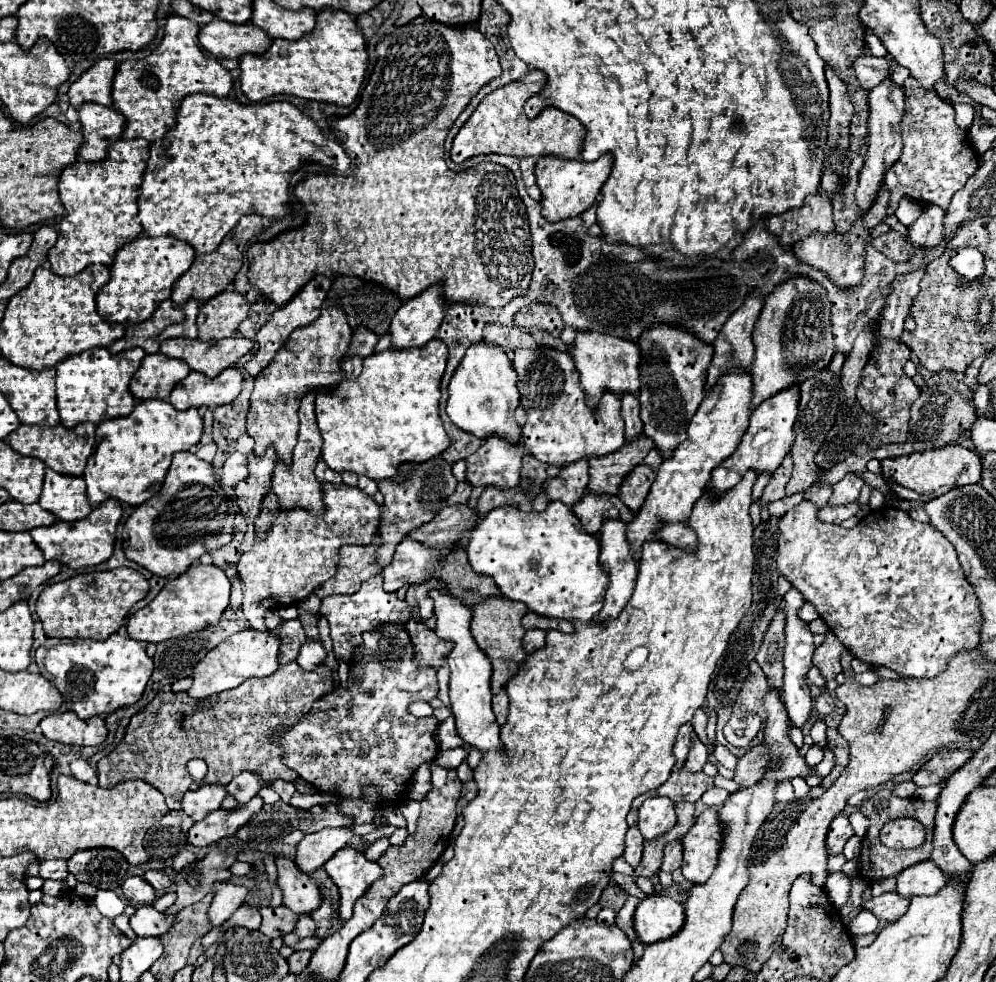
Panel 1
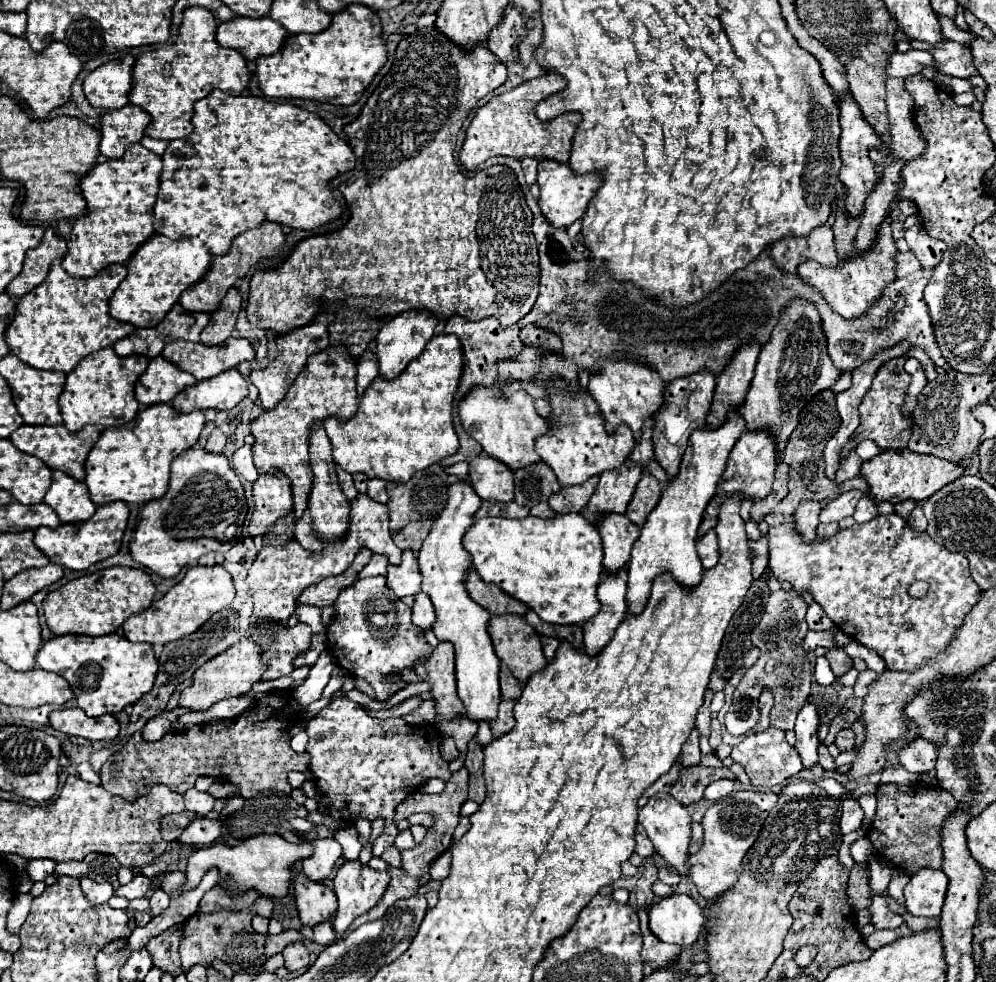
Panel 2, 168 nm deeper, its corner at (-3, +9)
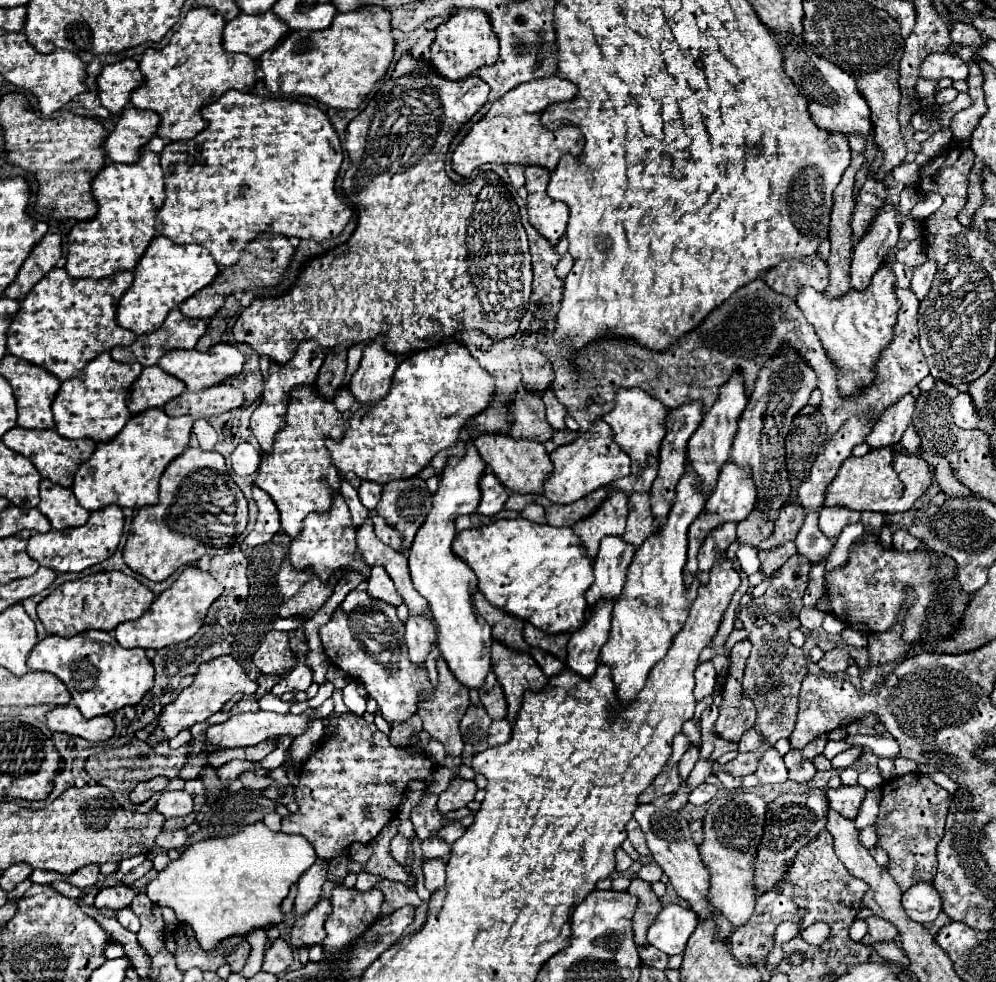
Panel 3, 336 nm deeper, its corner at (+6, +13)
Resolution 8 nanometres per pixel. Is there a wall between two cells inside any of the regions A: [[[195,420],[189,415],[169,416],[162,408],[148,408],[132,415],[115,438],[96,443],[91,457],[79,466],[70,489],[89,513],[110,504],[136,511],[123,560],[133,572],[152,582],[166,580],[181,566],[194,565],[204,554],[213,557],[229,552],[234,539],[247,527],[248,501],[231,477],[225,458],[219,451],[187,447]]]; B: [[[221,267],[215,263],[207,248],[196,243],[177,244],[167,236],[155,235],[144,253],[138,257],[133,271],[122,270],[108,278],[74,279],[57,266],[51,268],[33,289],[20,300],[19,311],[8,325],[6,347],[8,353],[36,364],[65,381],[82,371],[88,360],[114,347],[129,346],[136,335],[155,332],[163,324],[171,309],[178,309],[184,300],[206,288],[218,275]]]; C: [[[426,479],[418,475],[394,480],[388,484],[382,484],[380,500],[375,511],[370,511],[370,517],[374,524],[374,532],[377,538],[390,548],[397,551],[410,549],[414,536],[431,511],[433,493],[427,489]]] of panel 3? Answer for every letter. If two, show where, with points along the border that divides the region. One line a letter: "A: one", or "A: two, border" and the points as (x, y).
A: two, border (186, 446), (164, 468), (159, 479), (157, 500), (152, 504), (139, 507), (136, 511)
B: two, border (132, 271), (131, 282), (115, 305), (115, 321), (135, 335)
C: two, border (374, 512), (402, 536), (402, 545), (405, 549)

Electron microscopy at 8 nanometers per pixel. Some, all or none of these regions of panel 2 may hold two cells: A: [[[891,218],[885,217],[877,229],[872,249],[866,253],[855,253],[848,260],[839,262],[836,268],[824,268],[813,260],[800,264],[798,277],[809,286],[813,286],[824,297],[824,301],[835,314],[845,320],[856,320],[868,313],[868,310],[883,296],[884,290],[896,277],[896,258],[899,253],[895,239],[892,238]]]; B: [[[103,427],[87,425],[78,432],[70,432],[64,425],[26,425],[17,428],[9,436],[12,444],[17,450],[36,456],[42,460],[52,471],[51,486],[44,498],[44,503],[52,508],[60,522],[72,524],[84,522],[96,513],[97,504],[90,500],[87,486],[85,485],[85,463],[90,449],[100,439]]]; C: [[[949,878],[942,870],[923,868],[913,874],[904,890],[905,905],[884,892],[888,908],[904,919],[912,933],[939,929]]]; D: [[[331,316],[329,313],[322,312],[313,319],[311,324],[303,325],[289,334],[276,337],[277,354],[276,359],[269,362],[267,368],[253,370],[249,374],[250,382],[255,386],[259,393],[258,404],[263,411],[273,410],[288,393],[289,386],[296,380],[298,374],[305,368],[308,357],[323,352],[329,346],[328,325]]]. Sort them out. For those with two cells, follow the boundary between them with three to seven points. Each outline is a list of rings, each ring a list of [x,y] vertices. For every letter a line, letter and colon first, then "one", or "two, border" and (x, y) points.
A: one
B: two, border (53, 470), (59, 469), (82, 482)
C: two, border (905, 905), (914, 915), (938, 919)
D: one

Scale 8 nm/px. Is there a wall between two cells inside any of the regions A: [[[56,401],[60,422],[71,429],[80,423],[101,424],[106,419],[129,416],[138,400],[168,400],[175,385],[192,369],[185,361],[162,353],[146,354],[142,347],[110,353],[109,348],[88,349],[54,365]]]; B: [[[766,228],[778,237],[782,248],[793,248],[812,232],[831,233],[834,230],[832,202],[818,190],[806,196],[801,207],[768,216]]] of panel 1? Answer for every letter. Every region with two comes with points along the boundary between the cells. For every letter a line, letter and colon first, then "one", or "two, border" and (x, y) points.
A: two, border (146, 354), (140, 361), (139, 367), (132, 375), (128, 384), (128, 389), (136, 401)
B: one

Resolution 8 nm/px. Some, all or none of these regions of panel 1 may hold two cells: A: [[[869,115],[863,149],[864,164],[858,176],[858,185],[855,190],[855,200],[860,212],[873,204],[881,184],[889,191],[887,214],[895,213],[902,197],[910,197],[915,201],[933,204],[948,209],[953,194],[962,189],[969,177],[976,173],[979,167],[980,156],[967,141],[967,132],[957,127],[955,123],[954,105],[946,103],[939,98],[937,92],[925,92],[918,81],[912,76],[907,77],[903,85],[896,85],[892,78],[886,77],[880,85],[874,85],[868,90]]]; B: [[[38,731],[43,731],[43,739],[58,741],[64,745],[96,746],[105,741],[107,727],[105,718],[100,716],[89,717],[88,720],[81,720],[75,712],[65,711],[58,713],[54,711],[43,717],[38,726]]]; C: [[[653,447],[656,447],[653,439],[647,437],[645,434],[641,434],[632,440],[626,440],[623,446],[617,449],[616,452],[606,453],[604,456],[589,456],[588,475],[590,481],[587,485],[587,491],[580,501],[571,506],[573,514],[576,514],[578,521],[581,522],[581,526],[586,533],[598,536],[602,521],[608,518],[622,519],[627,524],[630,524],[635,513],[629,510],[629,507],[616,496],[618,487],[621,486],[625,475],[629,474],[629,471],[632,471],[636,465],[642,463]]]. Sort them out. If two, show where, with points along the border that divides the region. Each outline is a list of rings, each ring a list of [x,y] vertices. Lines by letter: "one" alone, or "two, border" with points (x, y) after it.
A: two, border (902, 85), (904, 104), (899, 121), (902, 148), (897, 160), (883, 174), (884, 183)
B: one
C: two, border (587, 491), (601, 493), (615, 495)

